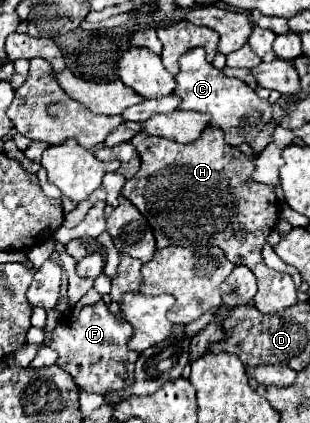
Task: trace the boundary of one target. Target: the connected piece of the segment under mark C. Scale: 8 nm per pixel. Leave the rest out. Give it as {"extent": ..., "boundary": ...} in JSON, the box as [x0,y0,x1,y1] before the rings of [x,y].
{"extent":[175,48,271,142],"boundary":[[[193,48],[187,50],[179,58],[179,74],[175,76],[175,94],[183,100],[181,110],[195,110],[195,112],[207,112],[213,116],[213,126],[221,128],[227,140],[243,140],[251,142],[265,122],[271,118],[271,104],[267,100],[261,100],[243,80],[229,78],[221,70],[217,70],[213,64],[205,60],[205,50]]]}

